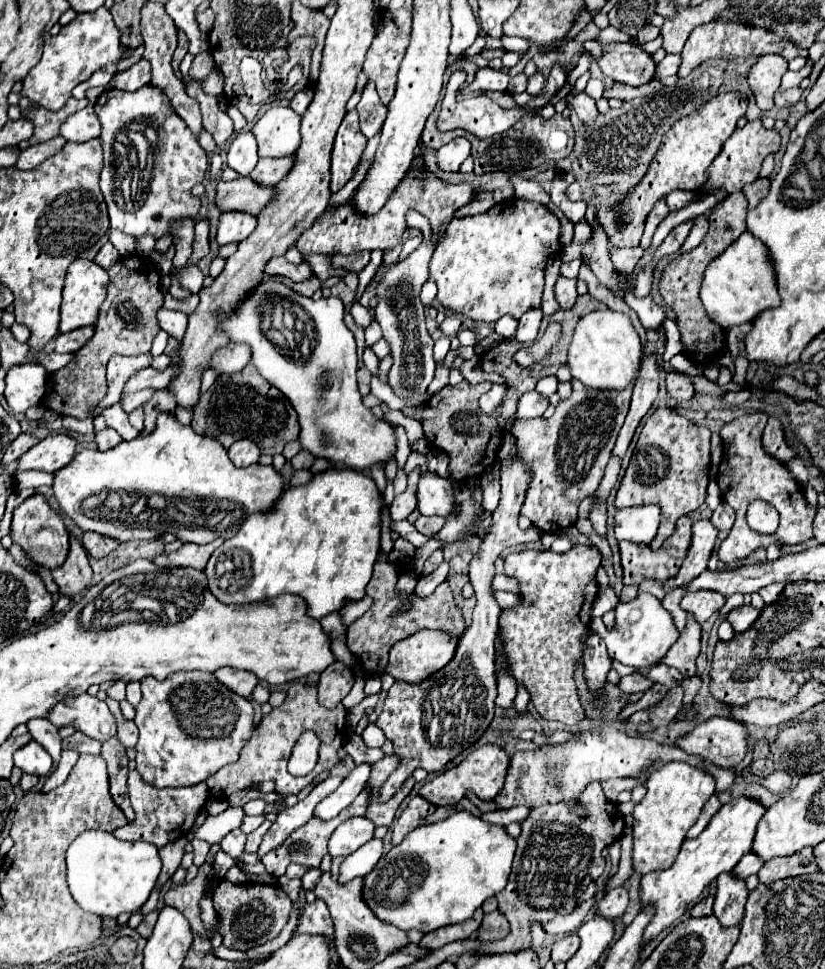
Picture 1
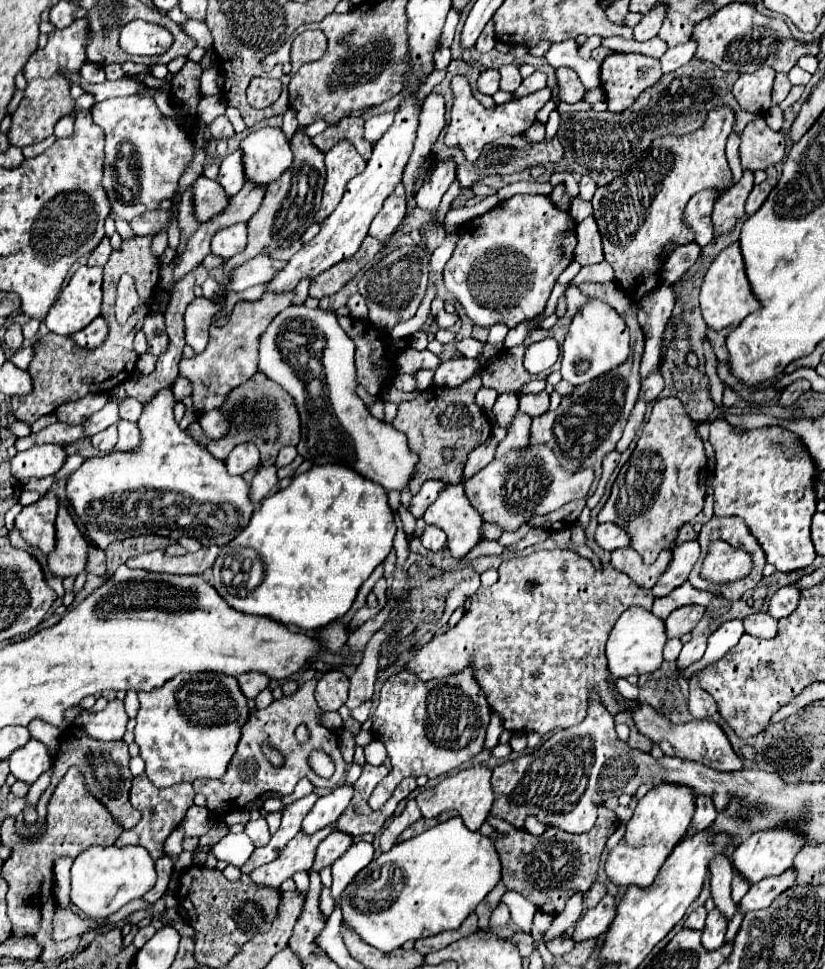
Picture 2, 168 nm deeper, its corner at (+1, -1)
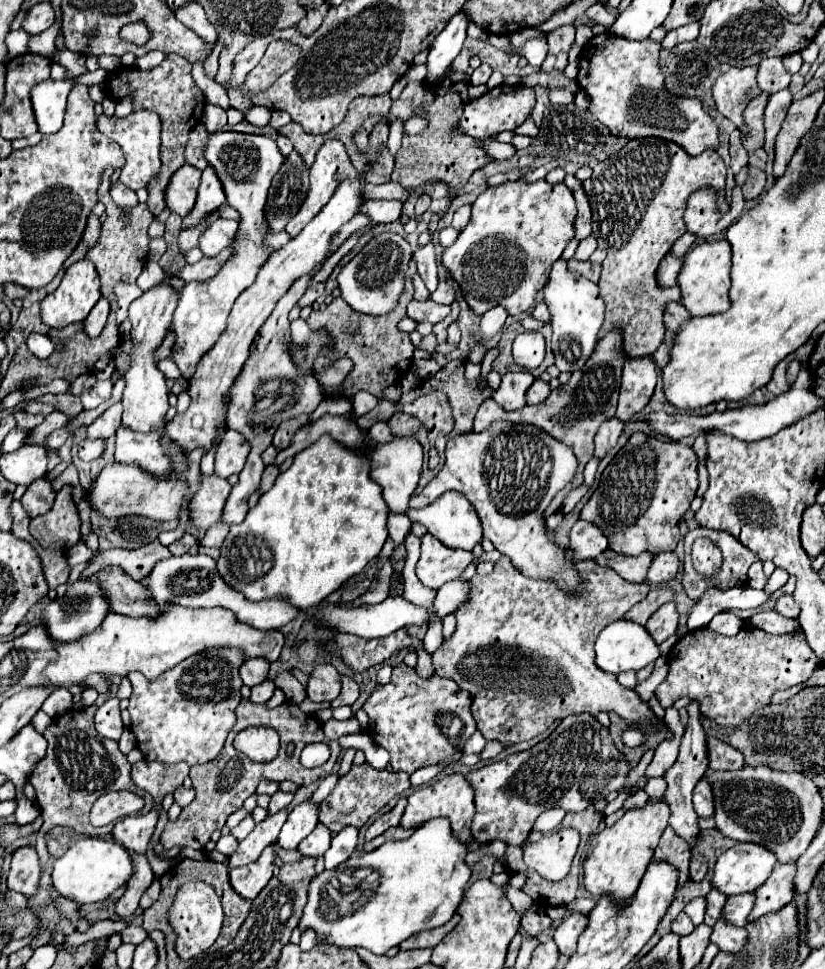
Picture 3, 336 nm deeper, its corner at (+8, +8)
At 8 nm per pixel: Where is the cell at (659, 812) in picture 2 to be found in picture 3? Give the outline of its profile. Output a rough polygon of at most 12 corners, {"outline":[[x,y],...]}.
{"outline":[[652,799],[592,839],[586,891],[630,903],[668,825]]}

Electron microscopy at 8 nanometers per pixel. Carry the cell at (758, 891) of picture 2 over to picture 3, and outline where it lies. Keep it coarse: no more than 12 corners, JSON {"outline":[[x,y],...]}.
{"outline":[[754,893],[726,899],[722,919],[744,927]]}

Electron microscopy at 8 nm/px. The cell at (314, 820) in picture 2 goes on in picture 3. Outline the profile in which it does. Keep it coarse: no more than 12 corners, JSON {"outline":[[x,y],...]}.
{"outline":[[304,801],[288,815],[278,845],[296,849],[318,825],[318,807]]}

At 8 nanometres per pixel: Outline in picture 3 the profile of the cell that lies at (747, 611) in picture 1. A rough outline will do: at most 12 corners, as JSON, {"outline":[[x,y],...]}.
{"outline":[[776,611],[756,613],[750,623],[772,635],[800,633],[796,619]]}

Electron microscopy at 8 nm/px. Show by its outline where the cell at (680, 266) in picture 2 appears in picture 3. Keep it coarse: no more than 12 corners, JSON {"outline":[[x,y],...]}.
{"outline":[[686,233],[674,243],[672,255],[684,257],[696,235]]}

